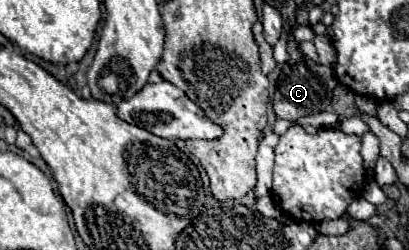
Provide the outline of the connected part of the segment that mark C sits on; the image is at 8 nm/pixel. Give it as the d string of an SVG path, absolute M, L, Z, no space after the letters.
M297 44L297 46L299 51L299 53L295 53L295 57L297 57L297 59L291 59L291 61L289 61L289 63L287 63L285 67L281 67L281 75L279 75L279 81L277 81L277 91L275 91L275 97L273 97L273 109L275 109L275 113L277 113L277 117L281 117L281 119L287 119L287 121L291 121L291 123L293 123L293 121L297 121L297 119L301 119L301 117L305 117L305 115L317 115L317 113L323 113L323 111L327 111L327 109L331 107L331 97L333 97L333 89L335 89L335 87L337 87L337 83L339 83L339 81L337 81L337 75L335 75L335 71L333 71L331 67L325 67L325 65L321 65L321 63L315 63L315 61L311 61L311 59L309 59L307 55L303 55L301 50L299 49L299 44Z

